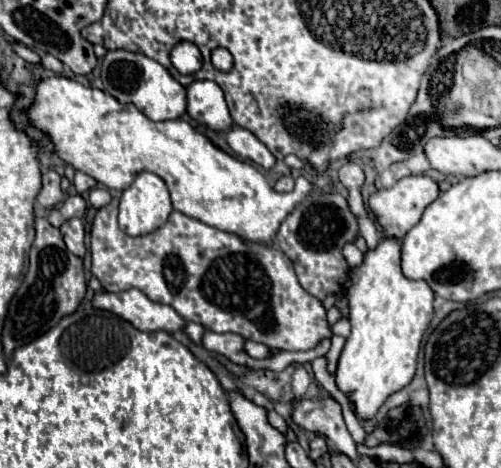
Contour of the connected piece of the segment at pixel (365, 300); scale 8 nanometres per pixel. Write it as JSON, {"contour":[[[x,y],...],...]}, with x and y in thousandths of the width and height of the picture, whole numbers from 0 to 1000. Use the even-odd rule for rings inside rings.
{"contour":[[[772,506],[752,532],[733,536],[725,566],[705,575],[693,605],[701,660],[701,716],[681,750],[669,818],[709,861],[709,891],[737,900],[780,840],[792,840],[828,801],[844,712],[864,682],[864,622],[844,600],[820,600],[800,583],[796,519]]]}

